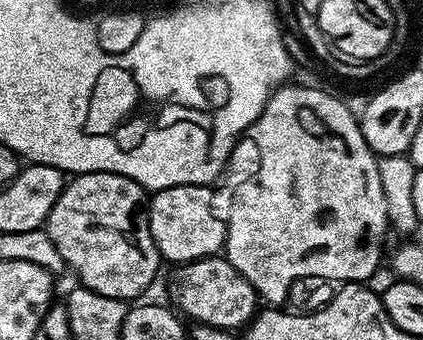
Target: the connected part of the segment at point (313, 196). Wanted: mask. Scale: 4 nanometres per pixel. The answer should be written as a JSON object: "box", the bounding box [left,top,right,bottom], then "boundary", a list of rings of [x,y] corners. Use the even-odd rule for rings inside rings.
{"box":[225,83,389,305],"boundary":[[[284,83],[271,94],[265,103],[261,115],[248,125],[245,137],[250,144],[257,147],[258,153],[254,160],[259,164],[254,172],[254,180],[246,177],[240,178],[235,190],[231,193],[231,214],[226,214],[227,239],[225,242],[225,256],[232,267],[242,274],[254,287],[256,294],[267,299],[266,302],[275,305],[279,297],[283,297],[283,289],[287,289],[287,281],[297,277],[299,273],[315,275],[320,281],[339,281],[338,283],[363,283],[380,268],[381,251],[383,249],[383,236],[389,233],[389,222],[385,211],[385,195],[381,187],[379,162],[376,154],[371,152],[363,134],[360,118],[351,114],[351,109],[343,101],[338,101],[331,93],[323,89],[310,89],[307,85],[291,85]]]}

